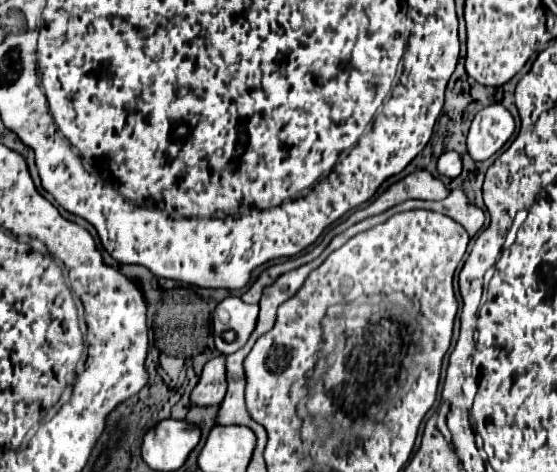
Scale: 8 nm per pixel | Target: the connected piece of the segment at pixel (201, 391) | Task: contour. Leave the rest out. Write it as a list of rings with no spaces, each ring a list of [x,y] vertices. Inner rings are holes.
[[[219,355],[205,365],[197,387],[191,393],[191,403],[193,405],[203,405],[203,407],[219,405],[221,399],[225,397],[225,391],[227,391],[225,355]]]

